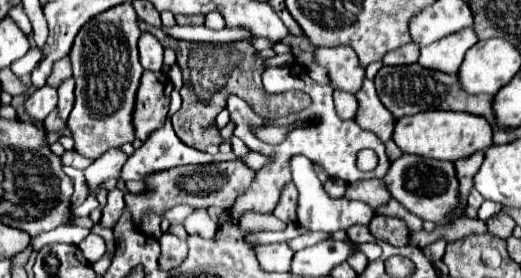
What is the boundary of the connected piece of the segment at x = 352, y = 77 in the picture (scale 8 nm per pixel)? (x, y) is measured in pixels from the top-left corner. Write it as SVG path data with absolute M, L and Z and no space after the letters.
M318 47L314 53L316 63L328 69L332 89L358 93L364 81L364 67L360 67L352 47Z

